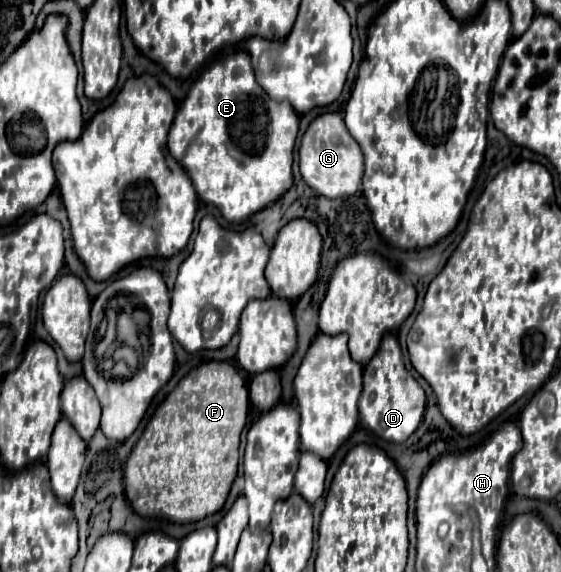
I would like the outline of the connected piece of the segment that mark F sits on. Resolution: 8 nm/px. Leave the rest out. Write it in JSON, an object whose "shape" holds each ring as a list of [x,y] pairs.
{"shape":[[[206,361],[180,379],[174,391],[156,407],[126,461],[126,497],[134,511],[142,517],[168,517],[172,521],[188,523],[222,509],[238,471],[240,433],[246,425],[248,405],[250,401],[244,379],[228,361]]]}

